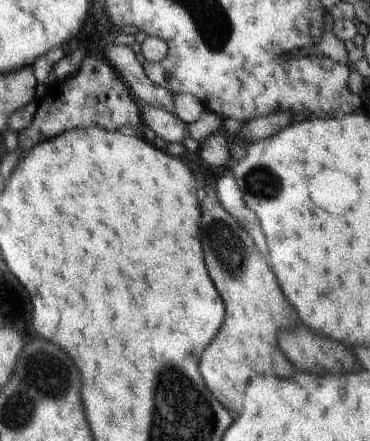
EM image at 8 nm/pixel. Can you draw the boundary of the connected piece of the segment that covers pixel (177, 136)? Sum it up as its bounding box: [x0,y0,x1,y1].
[142,106,190,144]

